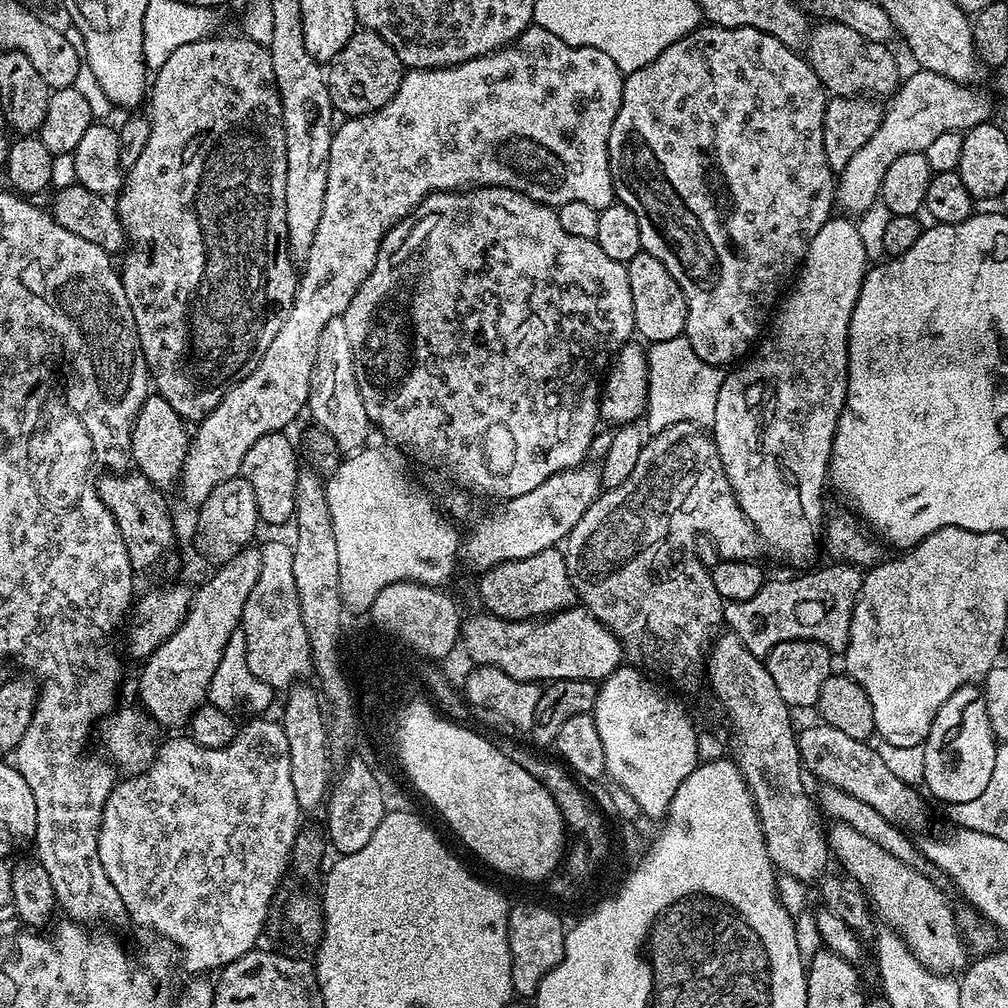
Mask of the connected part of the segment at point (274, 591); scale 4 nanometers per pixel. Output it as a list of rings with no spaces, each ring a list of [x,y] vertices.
[[[272,540],[260,548],[260,557],[262,570],[258,570],[258,582],[254,582],[254,590],[250,590],[246,598],[240,619],[246,642],[246,666],[250,666],[250,674],[266,682],[266,686],[287,690],[312,672],[310,638],[298,606],[298,586],[294,586],[292,544]]]

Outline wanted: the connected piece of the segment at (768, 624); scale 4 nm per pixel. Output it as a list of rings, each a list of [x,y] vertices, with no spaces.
[[[828,562],[825,568],[820,567],[796,574],[793,580],[769,579],[762,590],[758,590],[754,598],[746,598],[746,602],[727,601],[724,605],[727,631],[738,634],[742,646],[761,658],[767,657],[778,642],[791,640],[813,640],[834,654],[843,653],[848,647],[850,622],[864,577],[861,569],[851,564]]]

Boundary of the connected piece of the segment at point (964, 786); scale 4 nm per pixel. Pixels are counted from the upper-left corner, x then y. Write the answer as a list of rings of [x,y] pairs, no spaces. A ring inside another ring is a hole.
[[[967,684],[950,694],[950,698],[942,702],[942,710],[934,714],[930,734],[923,742],[925,776],[922,784],[928,787],[927,795],[941,800],[944,806],[973,801],[989,785],[997,745],[986,714],[983,691],[976,684]]]

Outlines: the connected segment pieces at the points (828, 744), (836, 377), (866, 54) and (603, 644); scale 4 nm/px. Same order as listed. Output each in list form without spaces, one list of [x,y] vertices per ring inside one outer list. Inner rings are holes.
[[[819,722],[809,728],[799,729],[796,745],[800,751],[801,765],[807,771],[809,768],[814,775],[821,776],[825,785],[846,790],[846,794],[854,794],[854,798],[866,802],[866,806],[874,806],[882,818],[904,830],[927,826],[928,808],[924,805],[925,797],[920,797],[913,785],[890,774],[871,743],[849,738],[842,734],[842,730],[834,730],[834,726]]]
[[[833,215],[822,226],[822,230],[818,230],[818,234],[814,234],[814,242],[810,242],[808,252],[804,255],[804,263],[800,265],[798,275],[791,285],[791,288],[793,287],[792,293],[789,296],[787,293],[783,297],[782,303],[775,309],[766,335],[755,345],[754,351],[747,359],[737,363],[731,369],[733,372],[729,371],[725,375],[722,386],[718,390],[718,406],[714,406],[714,422],[710,429],[712,441],[716,443],[716,449],[718,450],[718,458],[722,458],[722,470],[726,470],[726,478],[734,490],[734,498],[738,498],[738,506],[742,506],[742,514],[746,514],[746,518],[754,526],[759,543],[763,547],[765,544],[778,559],[785,560],[788,564],[793,564],[796,570],[804,570],[809,566],[815,565],[817,563],[816,555],[821,555],[822,552],[822,537],[826,523],[824,484],[826,488],[828,463],[832,461],[834,434],[838,426],[838,418],[842,414],[844,403],[848,397],[848,350],[850,347],[848,335],[850,334],[850,318],[854,314],[854,306],[860,301],[862,282],[870,267],[868,248],[864,245],[863,234],[850,221],[843,220],[843,218],[848,218],[845,218],[843,215],[840,215],[840,217],[839,215]]]
[[[831,22],[817,25],[808,33],[806,59],[814,74],[818,74],[825,92],[832,96],[888,98],[900,87],[902,71],[888,44],[870,42],[870,38],[862,38],[858,30],[850,30],[850,26]]]
[[[583,606],[565,608],[563,612],[553,612],[547,618],[530,620],[504,620],[501,616],[483,614],[472,616],[462,624],[462,648],[468,651],[473,665],[489,664],[491,668],[500,668],[515,680],[533,682],[551,682],[553,680],[591,680],[601,682],[622,664],[624,650],[618,638],[606,625],[598,622]]]

